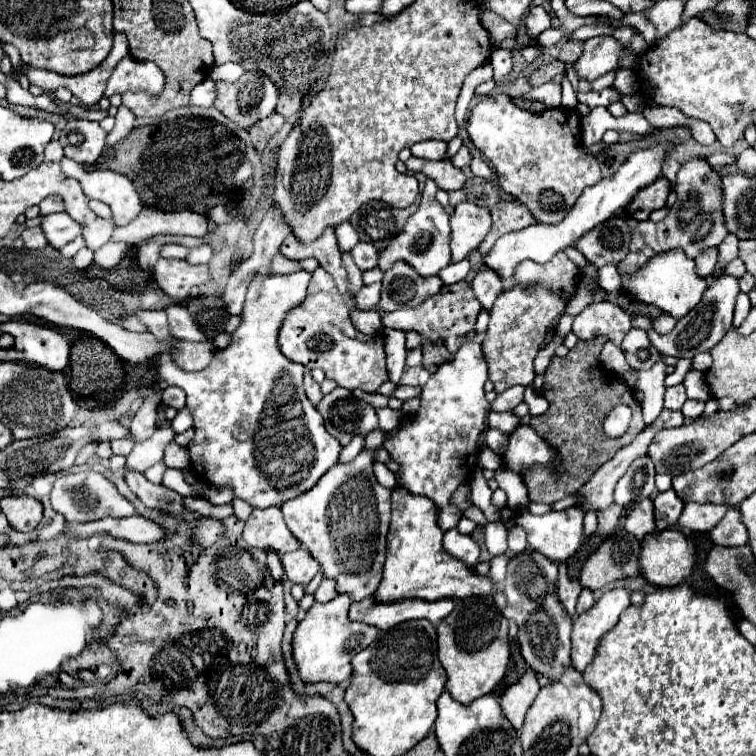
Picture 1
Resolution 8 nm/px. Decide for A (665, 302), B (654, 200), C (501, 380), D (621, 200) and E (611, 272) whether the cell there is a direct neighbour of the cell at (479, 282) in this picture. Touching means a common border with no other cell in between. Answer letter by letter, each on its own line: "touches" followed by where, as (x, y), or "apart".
A: apart
B: apart
C: touches (497, 296)
D: touches (495, 272)
E: apart

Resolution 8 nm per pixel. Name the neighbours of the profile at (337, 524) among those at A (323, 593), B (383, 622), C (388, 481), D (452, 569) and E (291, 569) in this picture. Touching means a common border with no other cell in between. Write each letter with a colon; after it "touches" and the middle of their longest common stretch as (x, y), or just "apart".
A: touches (333, 582)
B: touches (363, 599)
C: touches (382, 484)
D: touches (385, 543)
E: touches (312, 556)

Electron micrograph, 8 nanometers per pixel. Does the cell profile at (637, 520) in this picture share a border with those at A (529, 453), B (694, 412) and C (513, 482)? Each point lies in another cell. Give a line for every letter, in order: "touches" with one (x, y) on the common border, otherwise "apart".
A: apart
B: apart
C: apart

